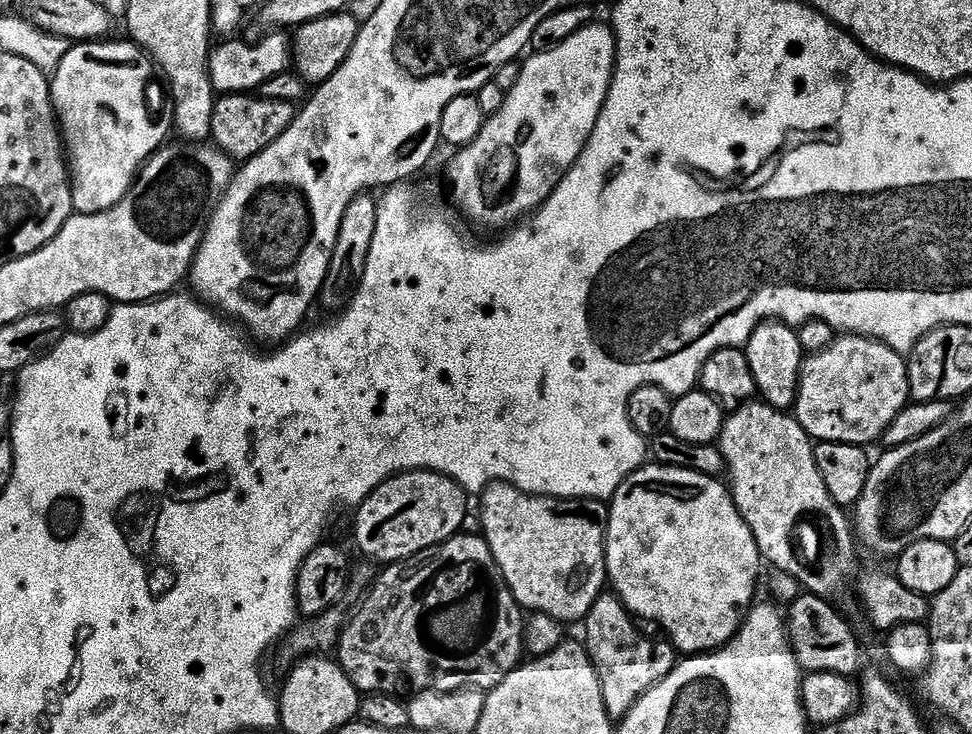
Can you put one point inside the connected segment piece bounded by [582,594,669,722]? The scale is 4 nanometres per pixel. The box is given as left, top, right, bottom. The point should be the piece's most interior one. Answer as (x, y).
(625, 662)

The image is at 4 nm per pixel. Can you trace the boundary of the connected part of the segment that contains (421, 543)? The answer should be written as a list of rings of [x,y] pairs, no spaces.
[[[426,468],[397,472],[359,501],[355,509],[357,510],[356,544],[372,560],[384,560],[380,562],[406,560],[423,548],[429,548],[432,544],[439,544],[440,541],[457,535],[465,527],[464,515],[468,512],[467,499],[469,500],[469,497],[460,483],[443,476],[440,472],[429,472]]]

